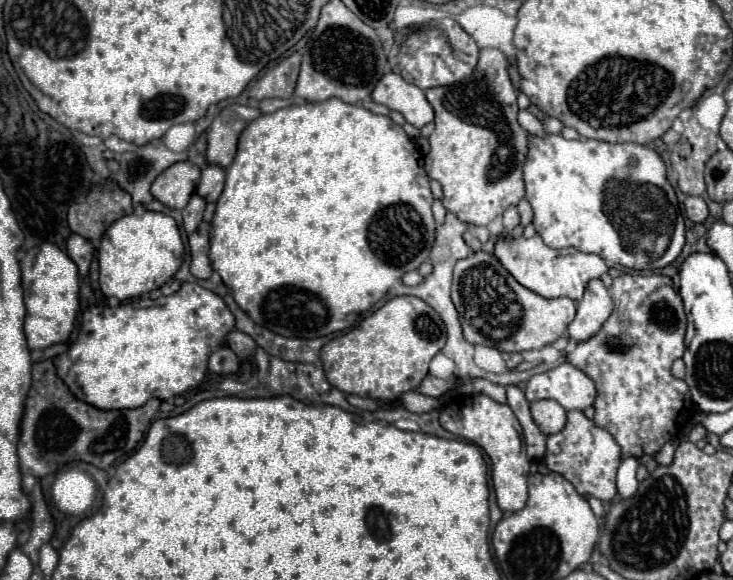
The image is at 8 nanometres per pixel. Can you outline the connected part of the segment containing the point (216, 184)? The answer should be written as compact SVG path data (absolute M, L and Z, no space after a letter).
M206 164L202 170L202 178L200 178L200 184L196 188L196 194L202 196L206 202L216 202L218 196L222 194L224 178L226 178L226 172L222 166Z

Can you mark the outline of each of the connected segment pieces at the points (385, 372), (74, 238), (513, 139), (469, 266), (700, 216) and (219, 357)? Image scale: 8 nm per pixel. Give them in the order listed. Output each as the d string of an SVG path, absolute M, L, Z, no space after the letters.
M396 296L388 300L382 308L378 308L374 314L364 318L356 328L330 340L322 348L320 358L322 358L328 382L334 388L342 390L344 394L370 396L378 400L394 400L400 394L406 394L420 386L420 382L428 374L430 360L442 350L444 344L446 344L446 328L438 312L416 296Z
M72 234L66 242L66 248L68 248L68 256L76 262L80 276L86 276L90 270L90 262L94 258L94 252L96 252L92 242L78 236L78 234Z
M482 48L478 64L468 78L450 86L428 88L426 98L436 112L436 128L430 134L430 154L424 158L424 168L432 180L442 184L442 202L448 212L456 214L468 224L488 226L508 206L516 206L526 194L522 166L528 156L530 132L518 124L518 92L508 76L508 58L498 48Z
M476 252L456 262L452 302L460 314L464 338L470 344L490 346L502 352L540 350L556 342L576 312L570 298L542 298L520 286L490 252Z
M688 196L688 198L684 200L684 210L686 210L686 216L688 216L692 222L704 222L706 216L708 216L706 202L704 202L700 196Z
M218 348L216 352L212 352L208 368L218 376L230 376L240 372L240 360L230 348Z

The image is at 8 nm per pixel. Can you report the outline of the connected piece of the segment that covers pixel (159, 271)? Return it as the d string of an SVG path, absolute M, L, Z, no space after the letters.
M162 212L130 214L114 222L102 236L98 246L100 262L100 290L104 296L118 300L138 298L156 288L162 288L182 266L184 242L172 216Z

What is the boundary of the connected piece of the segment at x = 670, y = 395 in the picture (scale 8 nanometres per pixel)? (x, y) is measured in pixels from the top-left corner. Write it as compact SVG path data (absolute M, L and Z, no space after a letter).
M624 274L614 280L610 286L610 296L614 300L614 310L610 318L602 324L598 334L592 338L578 342L566 354L566 360L582 370L596 384L596 400L594 400L594 424L608 430L616 444L620 446L622 458L654 456L662 450L662 446L678 436L678 432L686 426L686 422L694 416L694 402L690 398L688 384L676 376L672 376L670 368L676 358L680 358L686 350L684 332L686 332L686 314L682 306L682 298L668 276L650 274L650 276L632 276Z

